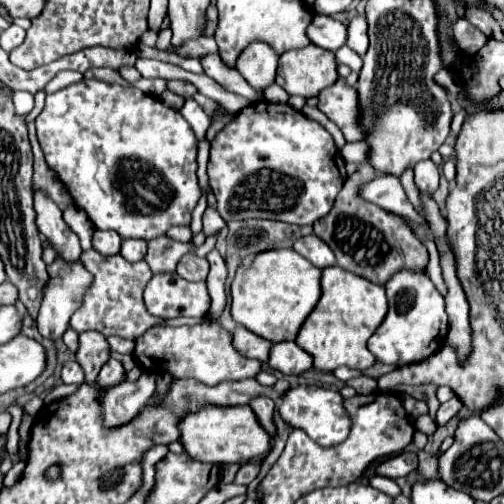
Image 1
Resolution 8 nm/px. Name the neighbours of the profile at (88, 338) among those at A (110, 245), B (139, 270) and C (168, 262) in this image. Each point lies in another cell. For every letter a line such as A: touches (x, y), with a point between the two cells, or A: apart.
A: apart
B: touches (95, 330)
C: apart

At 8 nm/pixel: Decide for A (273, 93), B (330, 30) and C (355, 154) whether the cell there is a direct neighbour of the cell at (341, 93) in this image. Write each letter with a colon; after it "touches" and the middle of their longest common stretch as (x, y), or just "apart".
A: apart
B: apart
C: touches (356, 140)

